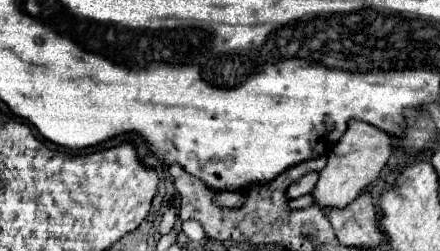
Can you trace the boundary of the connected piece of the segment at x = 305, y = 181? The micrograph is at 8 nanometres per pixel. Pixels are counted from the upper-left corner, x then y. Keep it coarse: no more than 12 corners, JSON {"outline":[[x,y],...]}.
{"outline":[[317,172],[305,174],[287,188],[287,198],[299,198],[313,190]]}

